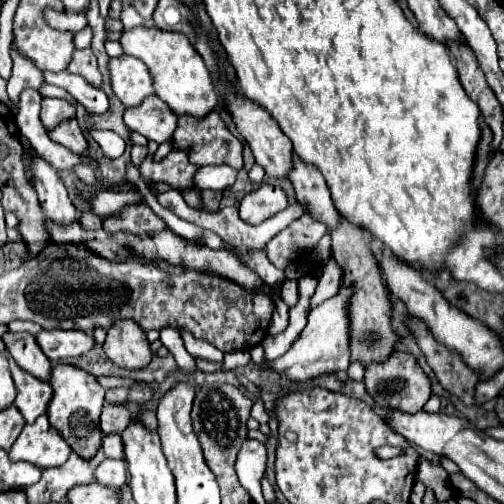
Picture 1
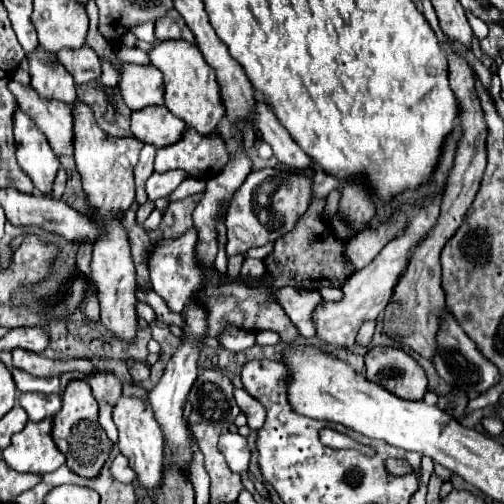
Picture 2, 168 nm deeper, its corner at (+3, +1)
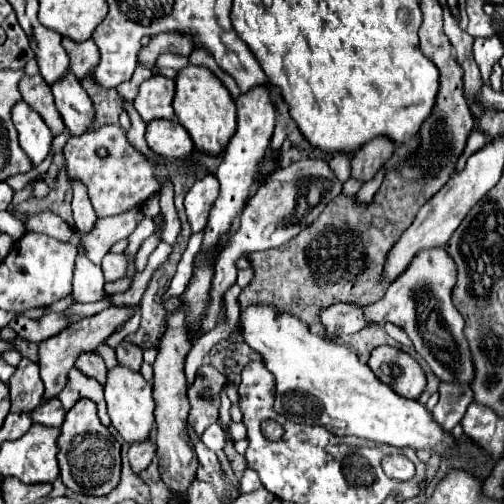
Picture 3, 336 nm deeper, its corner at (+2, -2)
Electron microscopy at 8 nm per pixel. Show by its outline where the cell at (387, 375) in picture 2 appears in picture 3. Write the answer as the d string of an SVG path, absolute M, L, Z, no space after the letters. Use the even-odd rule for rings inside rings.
M382 345L376 347L368 361L374 375L390 385L400 397L418 399L426 387L426 375L422 367L404 351Z

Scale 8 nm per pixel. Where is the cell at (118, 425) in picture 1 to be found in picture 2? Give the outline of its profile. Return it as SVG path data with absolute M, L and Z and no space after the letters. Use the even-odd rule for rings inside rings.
M95 370L93 374L87 376L87 384L93 390L93 396L105 398L109 404L117 402L117 398L121 396L121 382L113 372L105 372L105 370Z

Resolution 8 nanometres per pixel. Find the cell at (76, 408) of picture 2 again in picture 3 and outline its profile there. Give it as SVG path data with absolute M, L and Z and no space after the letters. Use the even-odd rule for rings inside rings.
M80 399L66 413L62 433L58 437L58 463L60 479L66 487L84 495L106 495L120 479L120 443L114 435L100 423L96 415L96 405L90 399Z

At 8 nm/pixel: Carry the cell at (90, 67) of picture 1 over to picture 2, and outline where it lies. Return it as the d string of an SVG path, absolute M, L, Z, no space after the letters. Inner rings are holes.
M81 46L77 50L63 48L57 52L57 60L69 70L77 84L99 80L101 78L101 64L91 46Z

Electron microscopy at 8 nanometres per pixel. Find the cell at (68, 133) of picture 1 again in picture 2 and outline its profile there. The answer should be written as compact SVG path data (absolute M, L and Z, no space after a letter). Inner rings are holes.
M9 82L9 90L15 94L19 108L25 110L37 126L47 136L51 150L57 156L73 154L73 116L71 108L61 100L41 98L37 90L31 86L23 86L19 82Z

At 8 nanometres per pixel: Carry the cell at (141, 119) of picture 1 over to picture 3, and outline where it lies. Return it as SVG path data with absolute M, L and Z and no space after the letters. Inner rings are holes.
M154 119L146 123L146 143L154 153L166 159L184 159L194 149L188 131L176 119Z

